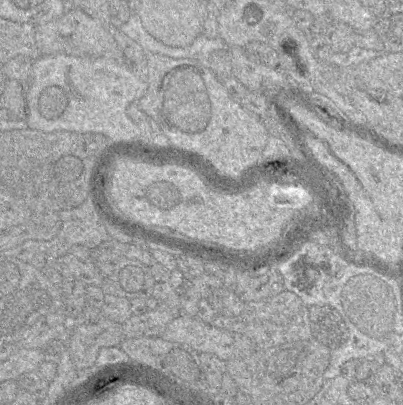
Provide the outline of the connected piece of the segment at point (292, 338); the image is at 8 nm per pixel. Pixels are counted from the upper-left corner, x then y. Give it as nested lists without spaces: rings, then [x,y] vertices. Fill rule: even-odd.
[[[286,289],[270,298],[247,302],[243,312],[236,317],[218,314],[211,325],[246,336],[254,343],[256,349],[267,349],[312,338],[308,307],[299,296]]]

